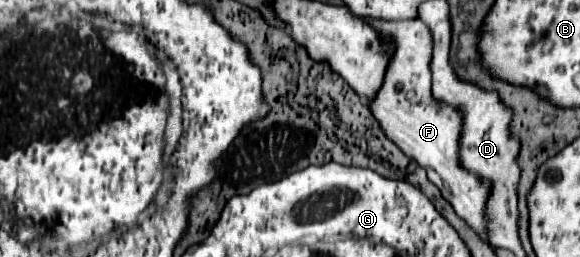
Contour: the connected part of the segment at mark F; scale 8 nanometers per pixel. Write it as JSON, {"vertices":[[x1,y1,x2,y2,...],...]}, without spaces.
{"vertices":[[363,18,373,30,381,34,381,38,393,40,393,54,389,58,385,80,377,94,367,102,371,114,379,122,383,134,397,144,409,158,413,158,419,166,427,170,429,180,441,190,443,198,451,202,455,212,473,226,487,240,485,234,485,202,489,184,467,170,461,170,457,162,457,134,461,132,461,114,451,106,433,100,431,94,431,74,429,74,429,58,431,58,431,38,429,28,421,20,381,20,381,18]]}

